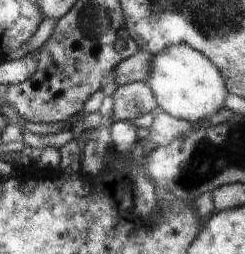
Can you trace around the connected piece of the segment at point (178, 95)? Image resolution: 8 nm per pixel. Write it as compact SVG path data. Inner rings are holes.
M176 44L160 54L153 54L150 66L150 90L162 110L177 119L184 119L196 125L201 120L210 120L211 116L225 107L227 80L214 62L204 53L185 44Z

